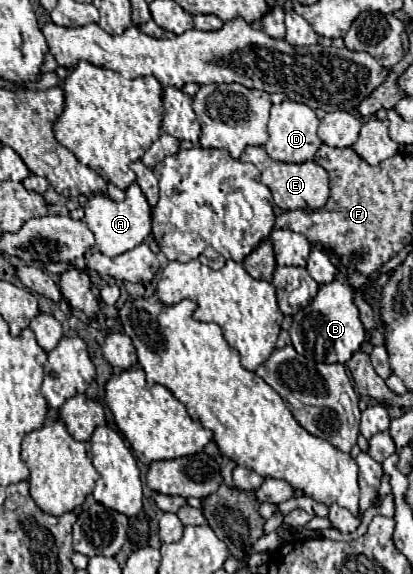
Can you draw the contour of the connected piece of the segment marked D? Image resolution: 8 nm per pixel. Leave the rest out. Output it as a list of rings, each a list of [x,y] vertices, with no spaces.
[[[283,100],[281,104],[273,104],[269,118],[269,140],[265,144],[265,150],[273,160],[279,162],[307,162],[315,156],[315,152],[323,144],[321,138],[317,136],[317,128],[319,128],[319,118],[309,106],[293,100]]]

